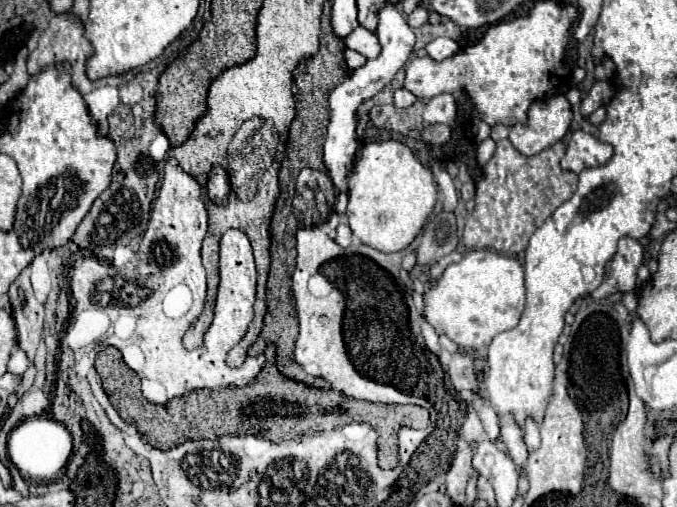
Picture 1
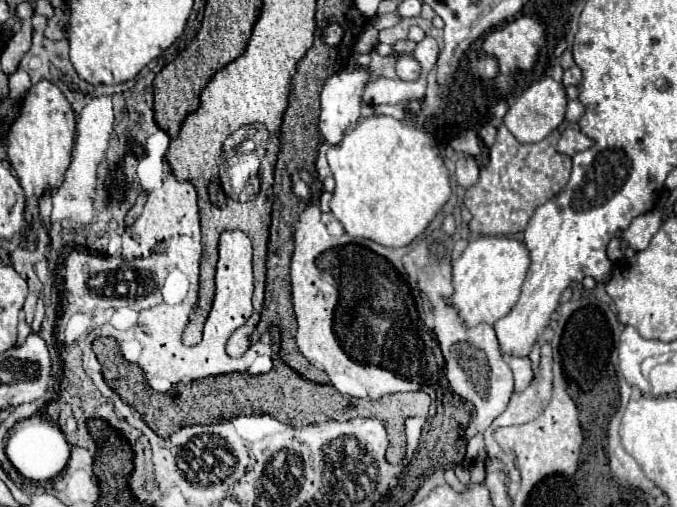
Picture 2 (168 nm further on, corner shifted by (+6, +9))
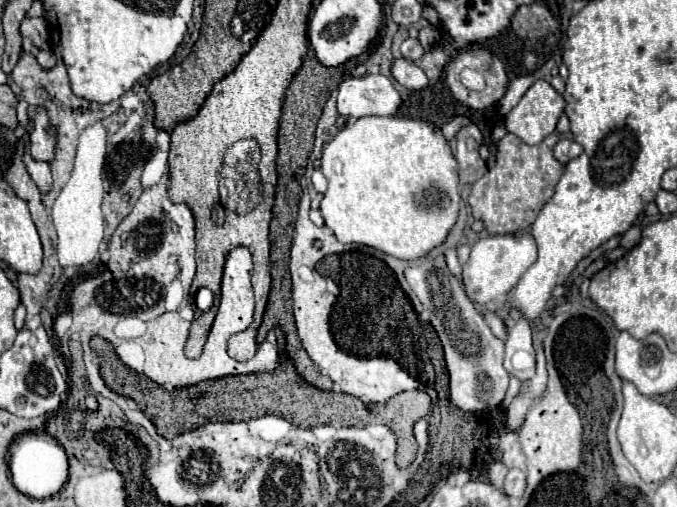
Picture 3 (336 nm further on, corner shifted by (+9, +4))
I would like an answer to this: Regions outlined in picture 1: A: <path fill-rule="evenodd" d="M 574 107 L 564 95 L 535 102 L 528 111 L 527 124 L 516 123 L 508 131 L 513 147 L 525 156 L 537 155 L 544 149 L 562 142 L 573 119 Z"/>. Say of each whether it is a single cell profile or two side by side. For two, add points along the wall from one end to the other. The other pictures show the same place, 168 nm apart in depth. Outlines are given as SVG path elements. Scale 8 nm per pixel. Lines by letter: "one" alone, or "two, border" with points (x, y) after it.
A: one

